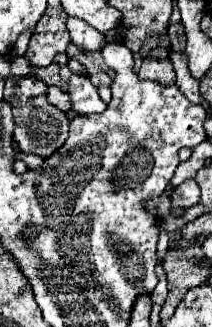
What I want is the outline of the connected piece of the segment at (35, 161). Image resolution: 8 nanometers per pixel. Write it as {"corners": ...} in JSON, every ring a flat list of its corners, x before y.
{"corners":[[22,151,16,153,16,159,24,161,28,169,38,169,38,167,44,163,44,159,42,159,40,155,28,155,28,153,22,153]]}

